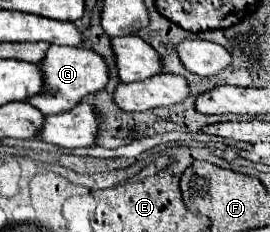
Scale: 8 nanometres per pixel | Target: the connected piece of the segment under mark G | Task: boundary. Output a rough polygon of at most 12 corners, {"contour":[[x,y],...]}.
{"contour":[[51,45],[45,89],[45,115],[65,113],[105,89],[107,61],[93,49]]}

